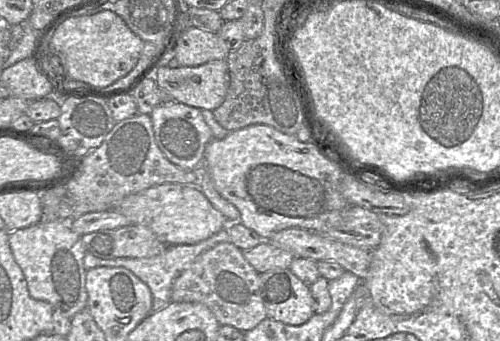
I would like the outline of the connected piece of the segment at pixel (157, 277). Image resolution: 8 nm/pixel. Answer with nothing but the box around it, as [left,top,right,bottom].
[83,226,230,312]

